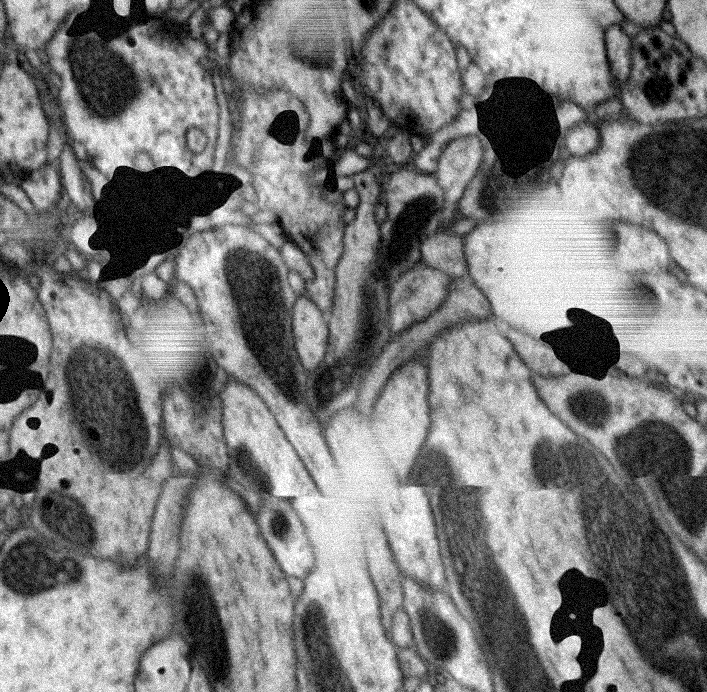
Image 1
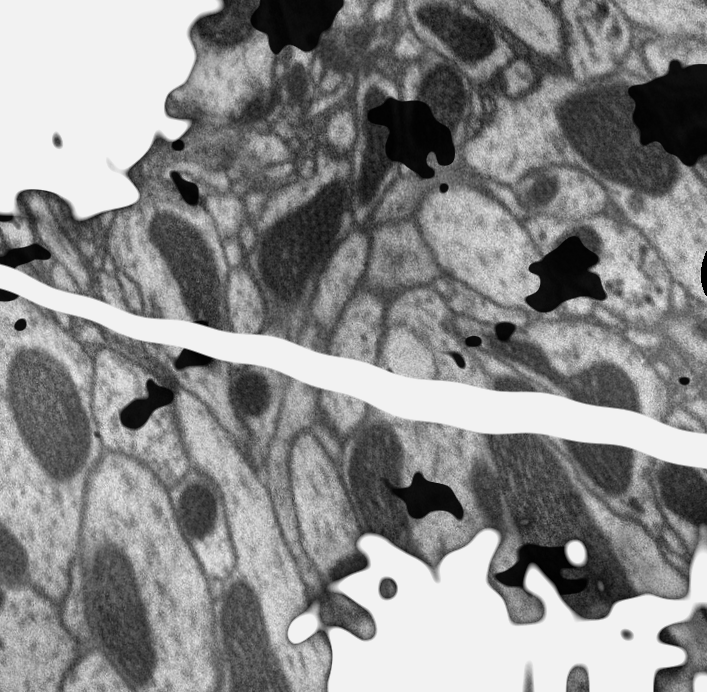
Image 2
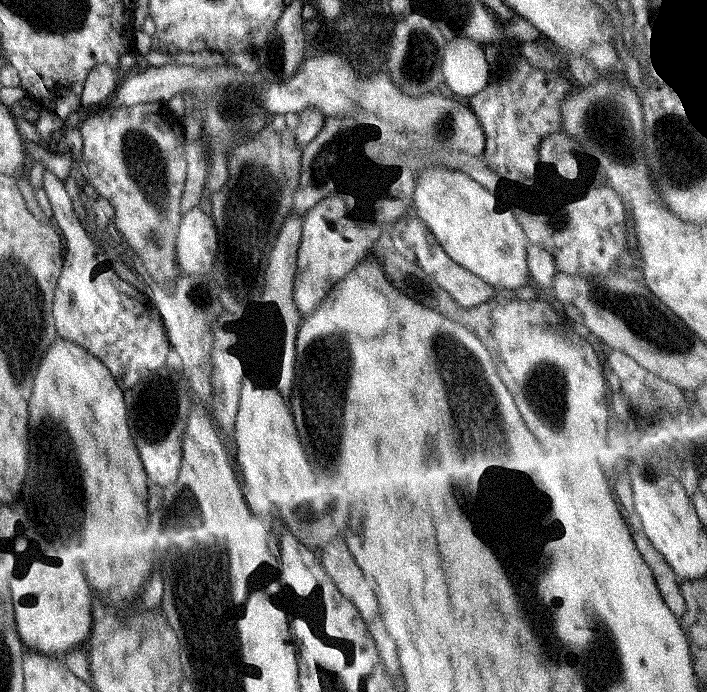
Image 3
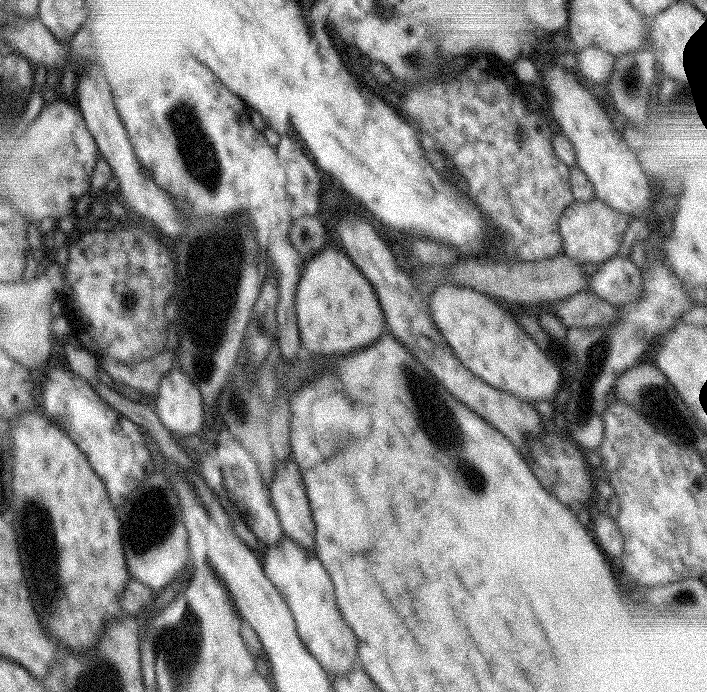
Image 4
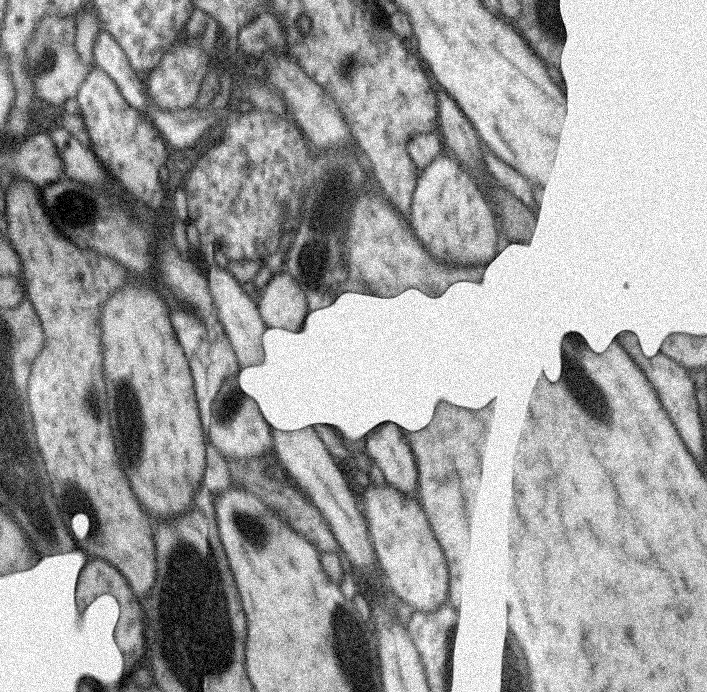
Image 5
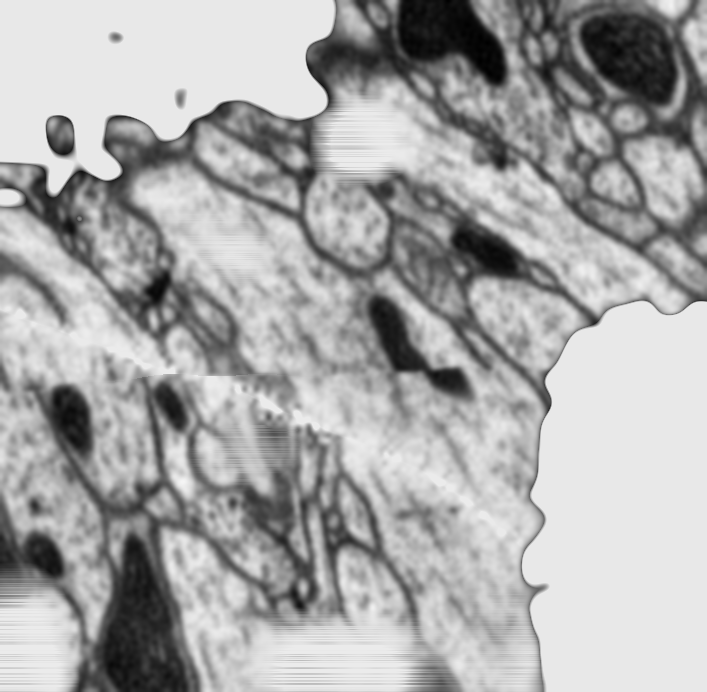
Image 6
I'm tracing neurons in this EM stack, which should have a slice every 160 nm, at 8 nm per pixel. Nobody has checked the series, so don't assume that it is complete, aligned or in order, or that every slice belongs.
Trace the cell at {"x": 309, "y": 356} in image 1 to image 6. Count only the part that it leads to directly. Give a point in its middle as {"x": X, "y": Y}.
{"x": 192, "y": 362}

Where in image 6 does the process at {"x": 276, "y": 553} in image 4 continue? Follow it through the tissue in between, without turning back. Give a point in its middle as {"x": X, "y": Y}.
{"x": 375, "y": 603}

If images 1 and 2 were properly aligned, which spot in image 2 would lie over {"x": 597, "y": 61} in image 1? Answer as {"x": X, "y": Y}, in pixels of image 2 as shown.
{"x": 519, "y": 6}

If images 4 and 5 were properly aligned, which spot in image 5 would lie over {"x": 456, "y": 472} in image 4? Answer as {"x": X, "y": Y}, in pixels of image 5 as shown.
{"x": 593, "y": 415}

